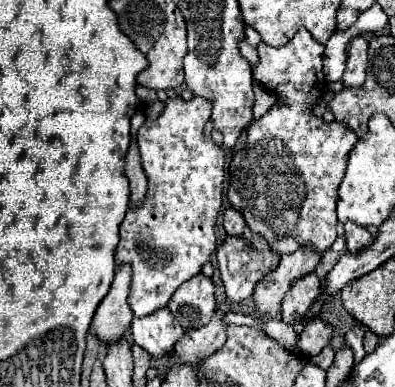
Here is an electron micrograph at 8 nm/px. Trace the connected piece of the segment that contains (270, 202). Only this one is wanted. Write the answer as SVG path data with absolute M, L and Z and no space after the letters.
M300 29L284 47L260 43L258 55L260 63L252 69L254 79L282 99L277 99L276 105L266 115L250 125L246 147L234 155L230 163L228 201L244 217L246 225L250 225L250 231L262 235L278 257L294 253L306 245L312 245L316 253L324 253L336 239L336 185L342 179L346 153L358 139L350 127L338 121L324 123L310 113L310 107L327 89L327 81L322 71L324 45L316 43L306 29Z

